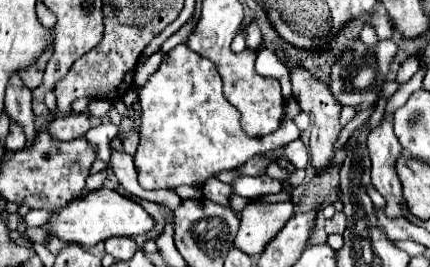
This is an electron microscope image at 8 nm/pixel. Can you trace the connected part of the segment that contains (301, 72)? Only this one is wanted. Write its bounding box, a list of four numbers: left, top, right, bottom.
[283,57,341,173]

